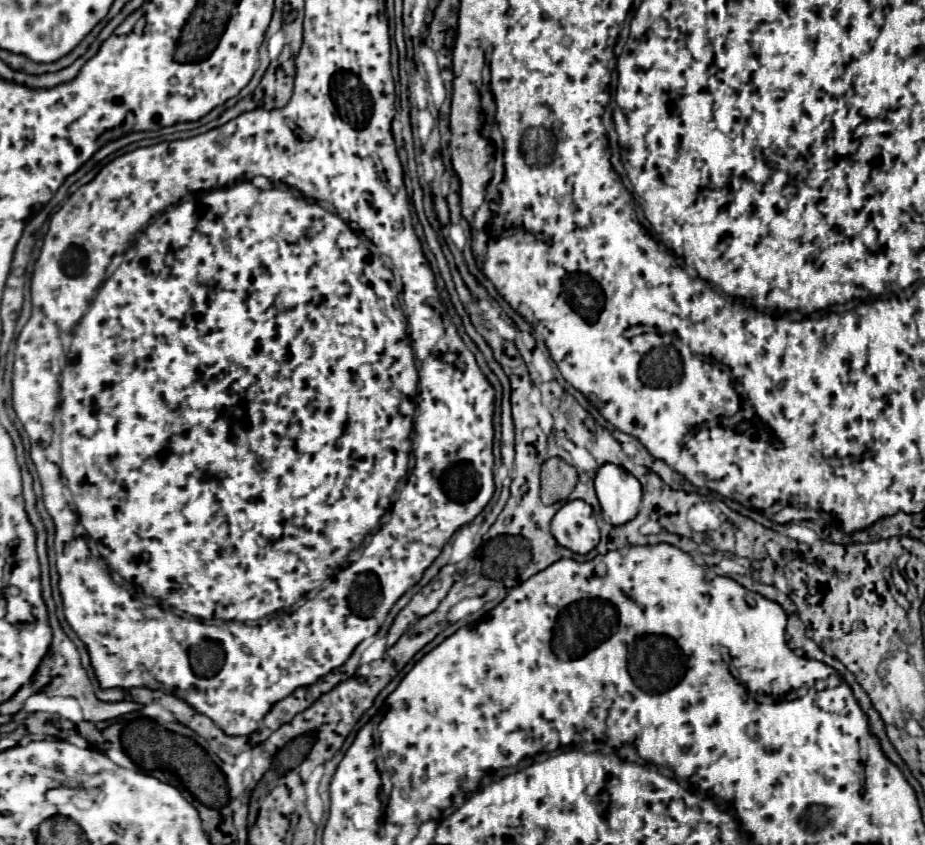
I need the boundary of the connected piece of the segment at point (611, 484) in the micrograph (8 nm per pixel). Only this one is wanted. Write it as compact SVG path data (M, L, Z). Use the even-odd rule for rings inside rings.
M604 464L596 474L594 486L602 514L610 524L622 526L636 518L642 500L642 486L632 474L620 466Z

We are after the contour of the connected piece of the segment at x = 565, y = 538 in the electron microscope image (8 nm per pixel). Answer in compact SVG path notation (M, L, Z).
M584 500L566 502L552 518L552 536L556 542L576 554L588 554L600 540L600 530L592 508Z

